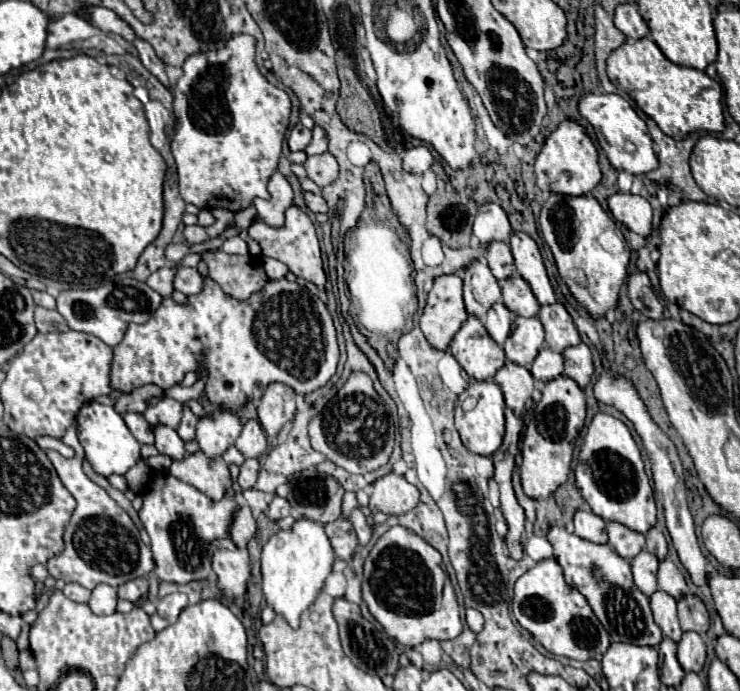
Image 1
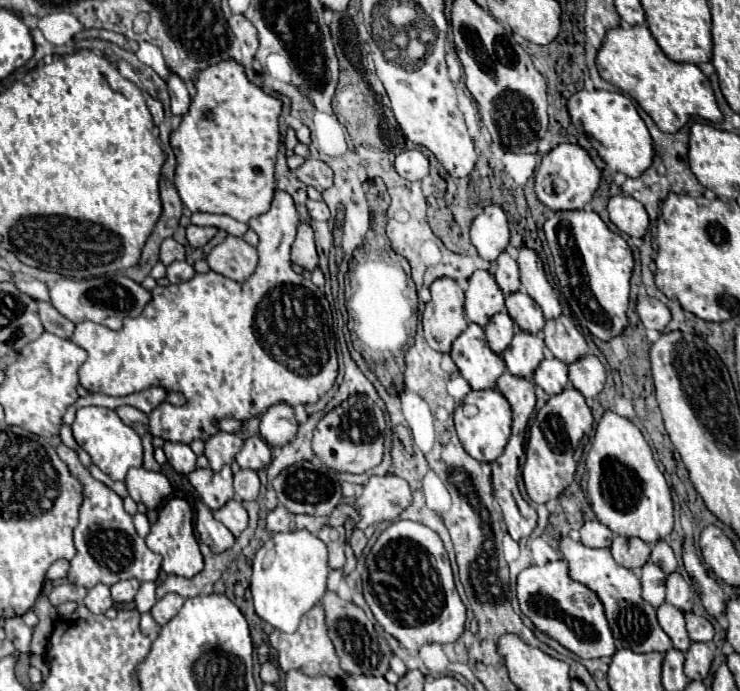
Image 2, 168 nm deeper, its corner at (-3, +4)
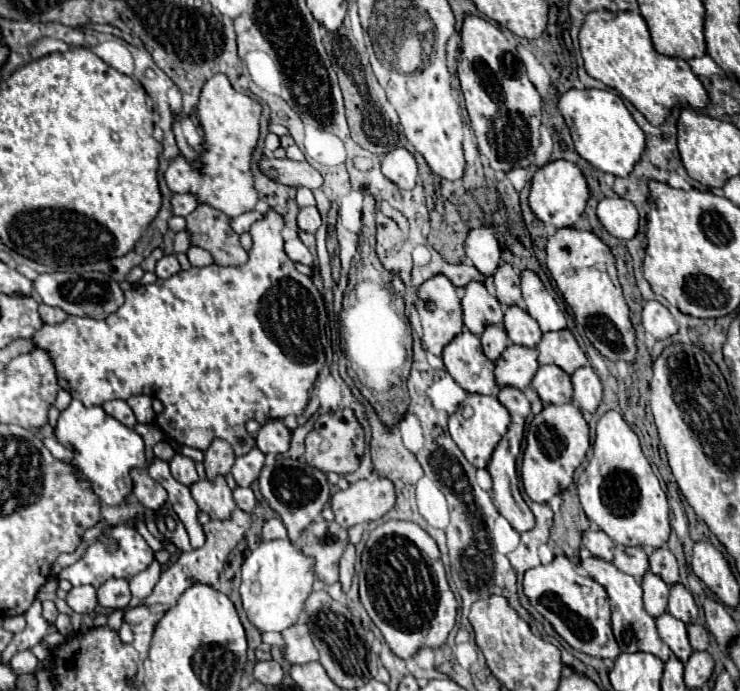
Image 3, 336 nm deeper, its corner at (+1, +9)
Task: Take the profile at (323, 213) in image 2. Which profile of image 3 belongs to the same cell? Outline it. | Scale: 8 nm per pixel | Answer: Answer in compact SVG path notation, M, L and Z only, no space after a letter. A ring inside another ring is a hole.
M307 206L307 208L301 208L299 216L297 216L297 226L305 232L315 232L319 226L321 226L321 216L319 216L319 210L317 206Z

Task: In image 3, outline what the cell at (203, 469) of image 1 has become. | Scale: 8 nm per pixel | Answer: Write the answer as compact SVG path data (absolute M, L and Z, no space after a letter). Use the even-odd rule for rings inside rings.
M217 476L215 480L197 480L197 484L191 486L191 494L199 508L211 518L229 518L235 510L233 492L227 486L225 476Z

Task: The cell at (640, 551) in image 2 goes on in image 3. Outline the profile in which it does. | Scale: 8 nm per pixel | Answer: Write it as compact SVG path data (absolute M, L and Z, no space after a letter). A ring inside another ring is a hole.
M615 546L613 550L613 564L633 576L637 582L641 582L643 574L649 570L649 562L647 562L647 552L643 548L633 548L633 546Z

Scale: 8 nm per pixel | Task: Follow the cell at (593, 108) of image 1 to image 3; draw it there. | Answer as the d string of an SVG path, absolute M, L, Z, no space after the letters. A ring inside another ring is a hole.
M571 88L559 98L559 110L571 128L575 150L595 168L613 176L627 176L645 150L645 134L633 120L623 98L609 90Z

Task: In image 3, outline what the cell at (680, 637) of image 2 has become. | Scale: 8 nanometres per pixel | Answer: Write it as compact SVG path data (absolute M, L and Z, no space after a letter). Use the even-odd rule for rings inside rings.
M669 612L657 616L655 622L657 622L657 632L659 632L661 640L671 648L671 652L681 662L689 660L693 648L691 648L691 644L687 640L687 628L685 628L685 624L681 620L673 618Z

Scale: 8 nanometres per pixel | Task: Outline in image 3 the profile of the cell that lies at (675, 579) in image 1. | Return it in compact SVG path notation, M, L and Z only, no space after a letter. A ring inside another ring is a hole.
M677 582L677 584L671 584L667 612L673 614L675 618L679 618L679 620L685 622L685 624L697 620L697 606L695 606L695 600L693 600L691 592L689 592L683 584L679 584L679 582Z

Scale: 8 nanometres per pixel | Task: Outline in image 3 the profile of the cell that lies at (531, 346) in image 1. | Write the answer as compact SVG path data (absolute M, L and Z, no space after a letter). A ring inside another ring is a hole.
M509 344L495 362L495 378L499 386L515 386L523 390L537 372L537 350Z

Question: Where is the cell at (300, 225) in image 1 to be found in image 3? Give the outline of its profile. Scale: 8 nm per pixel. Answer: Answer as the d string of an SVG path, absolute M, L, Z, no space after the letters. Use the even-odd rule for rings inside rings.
M291 238L285 242L285 252L293 262L303 262L307 266L313 266L313 256L307 250L307 246L299 238Z

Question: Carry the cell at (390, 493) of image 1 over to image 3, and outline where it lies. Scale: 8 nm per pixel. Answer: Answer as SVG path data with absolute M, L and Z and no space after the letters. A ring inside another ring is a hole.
M365 478L331 498L335 522L349 530L353 524L381 520L395 506L395 484L389 478Z

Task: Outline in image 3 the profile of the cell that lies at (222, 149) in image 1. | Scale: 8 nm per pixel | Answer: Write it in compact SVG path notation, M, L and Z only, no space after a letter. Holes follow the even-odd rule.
M215 74L209 78L201 90L197 104L197 120L203 130L205 152L201 152L201 168L195 168L185 160L185 156L177 156L171 160L165 182L171 192L191 192L197 196L199 204L209 204L215 210L235 218L239 214L255 210L259 202L259 192L255 188L251 160L255 146L259 142L259 120L261 120L261 104L247 94L237 92L225 74Z

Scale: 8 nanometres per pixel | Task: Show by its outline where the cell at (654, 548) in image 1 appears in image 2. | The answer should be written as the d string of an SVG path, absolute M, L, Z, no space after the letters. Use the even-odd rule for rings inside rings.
M659 541L657 545L653 545L649 561L655 563L655 565L659 565L665 575L671 575L671 573L677 571L677 559L675 559L671 547L665 541Z

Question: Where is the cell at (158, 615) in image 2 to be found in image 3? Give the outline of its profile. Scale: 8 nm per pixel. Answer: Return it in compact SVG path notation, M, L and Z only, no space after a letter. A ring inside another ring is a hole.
M145 604L133 608L133 610L129 610L129 612L125 614L125 620L129 620L129 622L133 624L133 632L135 632L135 634L139 634L139 632L151 634L153 628L155 628L155 624L157 624L161 618L163 618L163 612L155 612L155 614L153 614L151 606L145 606Z

